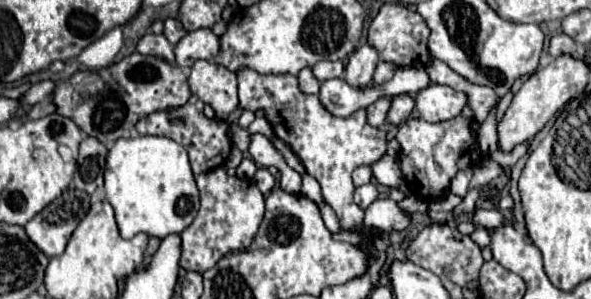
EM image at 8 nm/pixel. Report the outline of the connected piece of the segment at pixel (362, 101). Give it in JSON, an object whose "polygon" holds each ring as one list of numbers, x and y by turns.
{"polygon":[[331,78,321,82,319,98,321,104,335,116,351,116,357,108,367,108,375,100,389,96,389,86,367,86,367,88,353,88,343,78]]}

